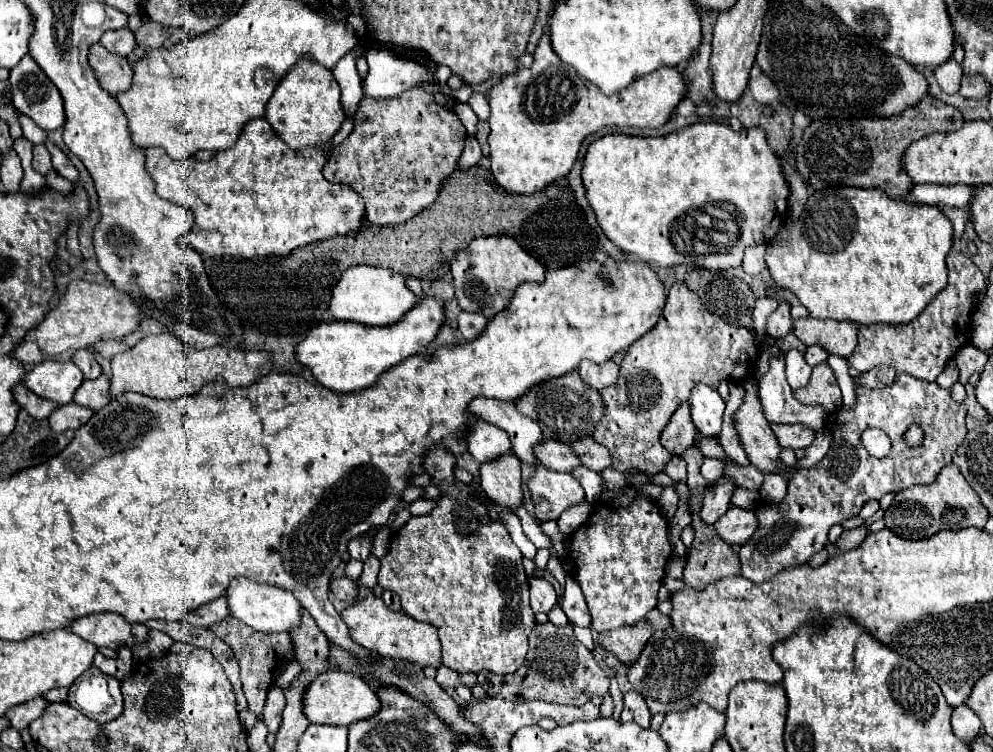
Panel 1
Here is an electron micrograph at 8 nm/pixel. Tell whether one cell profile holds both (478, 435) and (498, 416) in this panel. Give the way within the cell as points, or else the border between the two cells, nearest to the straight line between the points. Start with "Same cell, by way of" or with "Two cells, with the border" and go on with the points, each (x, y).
Two cells, with the border (480, 419), (483, 419), (490, 425), (498, 426), (500, 429), (504, 430), (504, 433), (508, 434), (508, 437), (511, 439), (512, 453)

